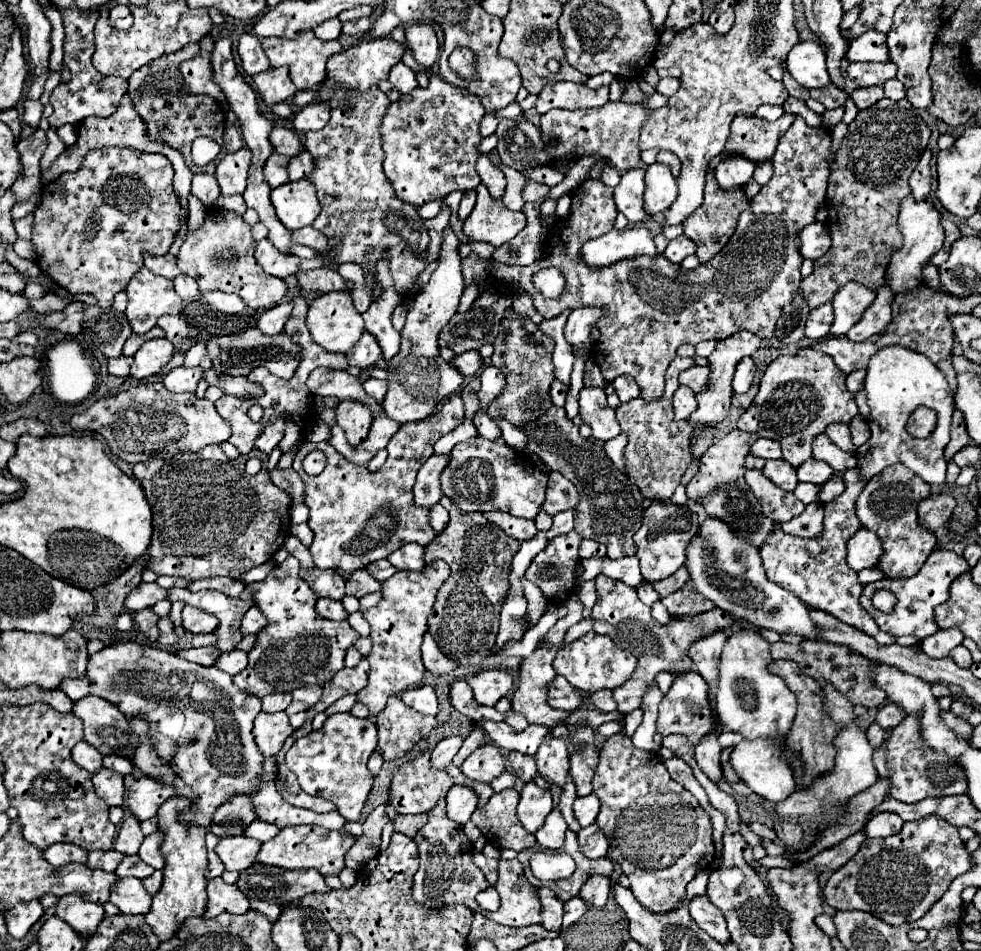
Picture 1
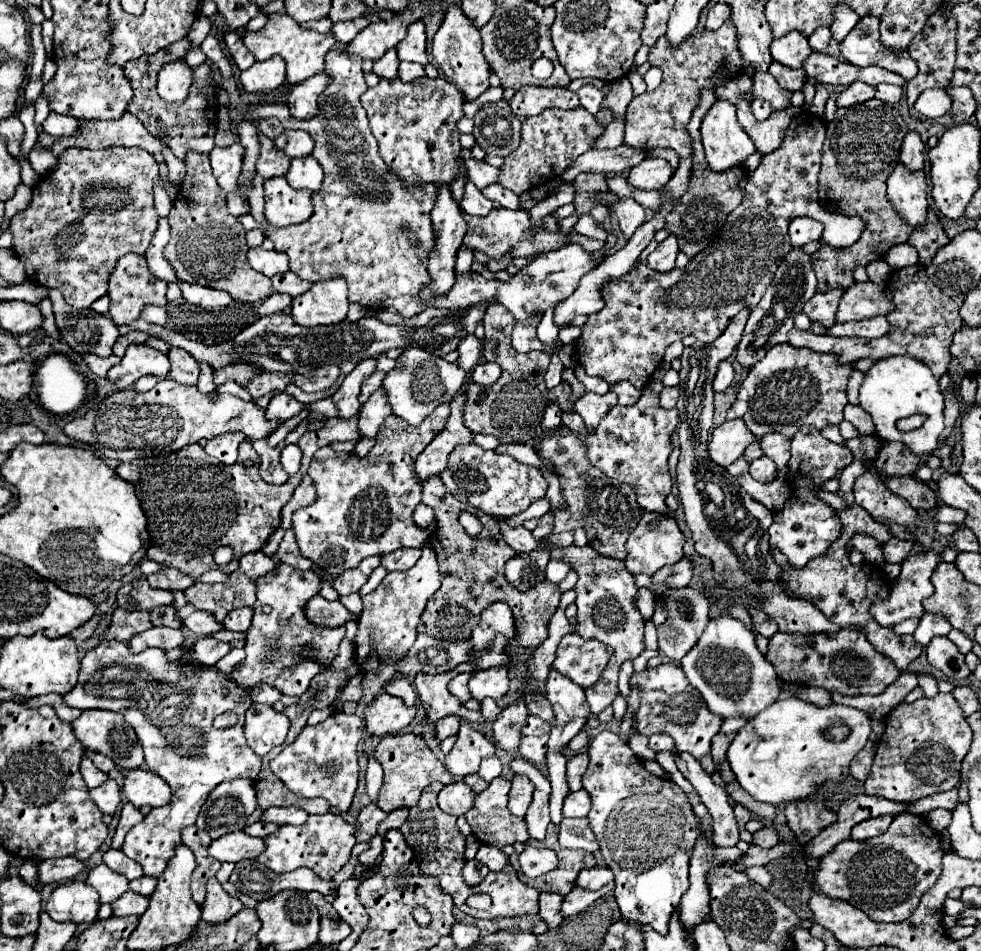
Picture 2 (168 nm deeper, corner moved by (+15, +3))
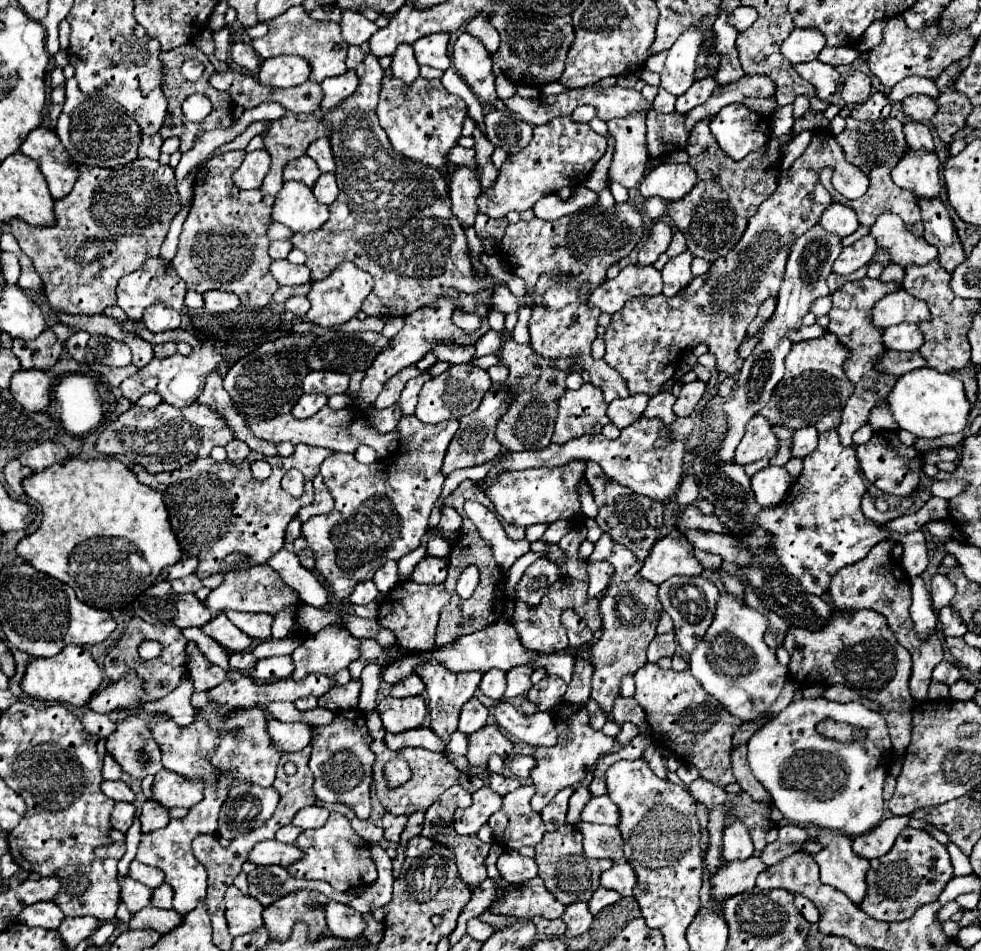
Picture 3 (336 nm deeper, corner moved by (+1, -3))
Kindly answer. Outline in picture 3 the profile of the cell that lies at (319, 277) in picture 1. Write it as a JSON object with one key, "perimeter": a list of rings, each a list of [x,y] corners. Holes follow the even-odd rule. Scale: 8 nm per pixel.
{"perimeter":[[[302,284],[302,286],[280,286],[274,294],[274,302],[286,302],[290,296],[296,296],[296,294],[302,294],[306,296],[310,290],[310,284]]]}

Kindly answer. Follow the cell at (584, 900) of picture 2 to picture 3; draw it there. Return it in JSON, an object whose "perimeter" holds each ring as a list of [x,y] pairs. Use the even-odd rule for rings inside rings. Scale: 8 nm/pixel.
{"perimeter":[[[598,888],[596,892],[594,892],[594,896],[592,896],[592,900],[588,902],[588,906],[590,906],[590,912],[596,916],[604,906],[610,906],[610,904],[614,904],[614,902],[618,902],[622,896],[616,892],[616,890],[608,890],[608,888]]]}

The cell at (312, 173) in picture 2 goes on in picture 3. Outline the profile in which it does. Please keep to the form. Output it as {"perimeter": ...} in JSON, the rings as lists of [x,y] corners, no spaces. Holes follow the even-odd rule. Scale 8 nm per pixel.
{"perimeter":[[[322,174],[316,182],[316,186],[312,188],[312,192],[314,192],[318,202],[332,204],[338,196],[338,186],[336,186],[336,180],[334,180],[334,174]]]}

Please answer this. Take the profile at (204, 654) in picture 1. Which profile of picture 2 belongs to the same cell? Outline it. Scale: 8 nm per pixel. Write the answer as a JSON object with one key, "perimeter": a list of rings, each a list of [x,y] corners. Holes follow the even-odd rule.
{"perimeter":[[[200,638],[192,646],[192,660],[200,666],[214,666],[230,650],[228,644],[216,642],[214,638]]]}

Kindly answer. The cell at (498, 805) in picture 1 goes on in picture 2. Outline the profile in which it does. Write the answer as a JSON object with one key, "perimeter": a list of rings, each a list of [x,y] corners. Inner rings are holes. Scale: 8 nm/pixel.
{"perimeter":[[[498,776],[496,780],[492,780],[488,784],[488,788],[484,792],[480,792],[474,800],[474,808],[468,810],[464,816],[472,828],[472,834],[482,842],[482,844],[488,844],[488,846],[494,846],[494,848],[502,848],[506,844],[514,844],[514,842],[526,842],[530,836],[526,832],[526,824],[522,818],[516,818],[508,812],[508,792],[510,792],[510,782],[502,776]]]}

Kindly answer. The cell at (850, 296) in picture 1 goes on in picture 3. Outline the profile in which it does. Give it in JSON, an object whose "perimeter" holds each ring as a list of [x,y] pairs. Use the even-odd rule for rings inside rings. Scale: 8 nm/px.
{"perimeter":[[[906,290],[892,292],[876,302],[872,308],[872,324],[874,326],[896,326],[902,322],[926,322],[930,320],[930,308],[920,298],[910,296]]]}

